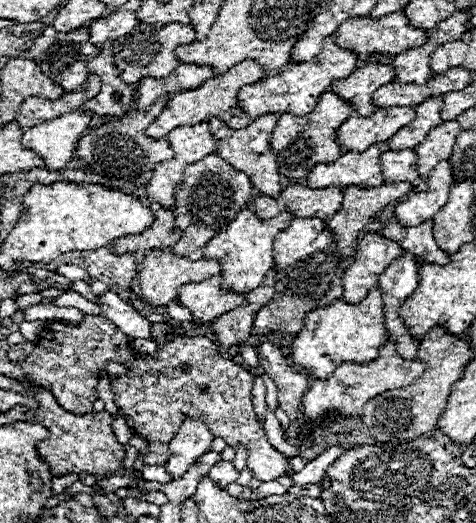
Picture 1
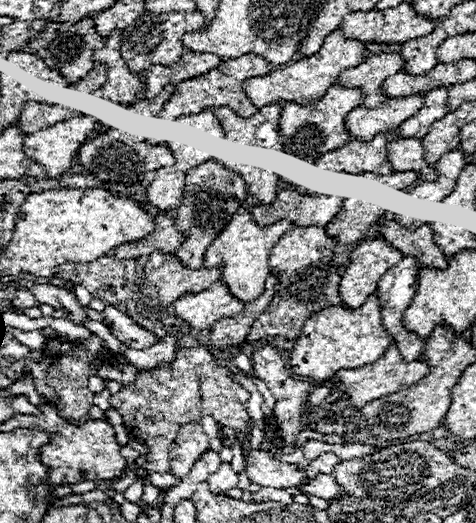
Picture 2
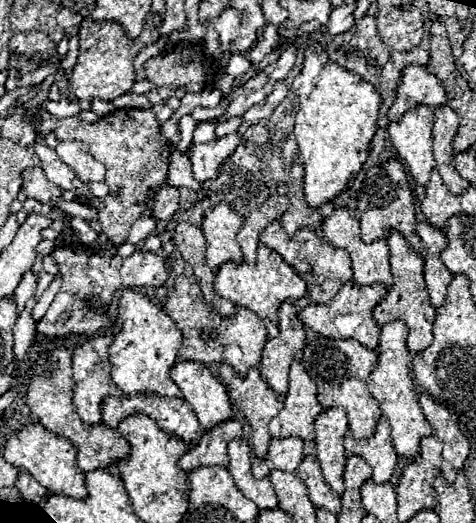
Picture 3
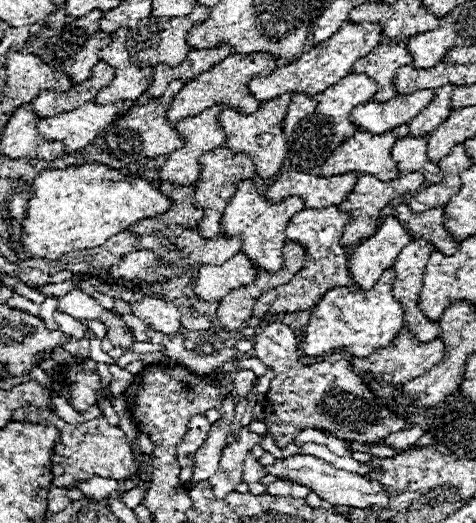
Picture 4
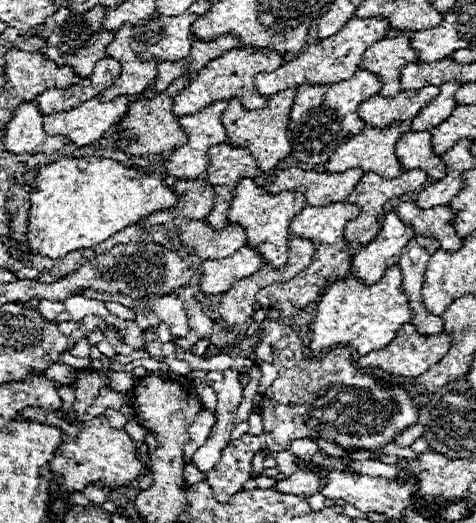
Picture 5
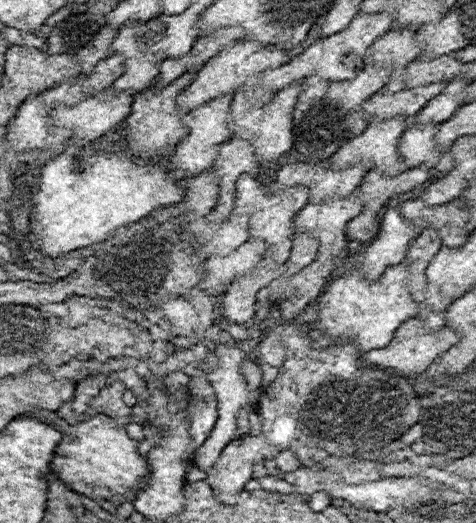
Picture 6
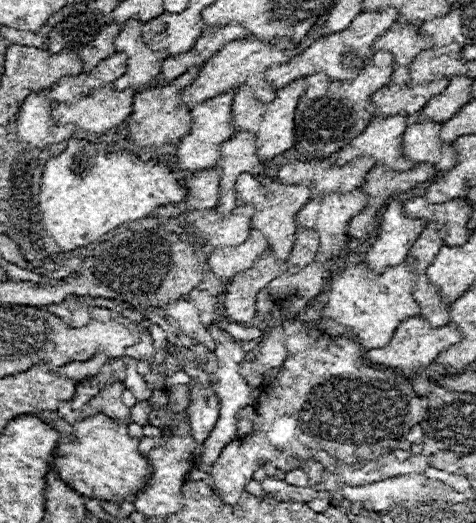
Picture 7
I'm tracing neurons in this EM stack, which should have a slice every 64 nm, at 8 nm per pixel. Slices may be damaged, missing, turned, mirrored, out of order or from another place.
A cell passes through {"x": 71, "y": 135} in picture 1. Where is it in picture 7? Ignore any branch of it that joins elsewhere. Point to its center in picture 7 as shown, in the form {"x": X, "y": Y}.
{"x": 98, "y": 113}

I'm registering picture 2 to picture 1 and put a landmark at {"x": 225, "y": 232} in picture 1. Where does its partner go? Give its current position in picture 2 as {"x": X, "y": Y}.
{"x": 220, "y": 244}

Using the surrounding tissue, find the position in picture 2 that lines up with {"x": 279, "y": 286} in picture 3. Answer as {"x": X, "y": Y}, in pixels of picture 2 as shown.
{"x": 244, "y": 227}

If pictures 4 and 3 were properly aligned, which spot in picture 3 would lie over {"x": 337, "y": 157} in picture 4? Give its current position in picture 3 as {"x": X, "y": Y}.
{"x": 308, "y": 388}

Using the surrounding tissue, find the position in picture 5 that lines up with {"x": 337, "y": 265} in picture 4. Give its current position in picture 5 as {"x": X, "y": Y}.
{"x": 337, "y": 265}

